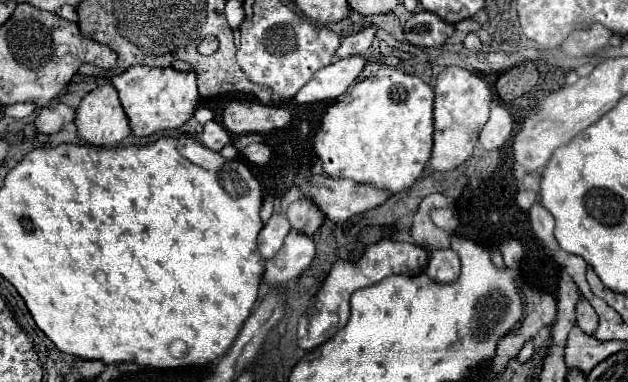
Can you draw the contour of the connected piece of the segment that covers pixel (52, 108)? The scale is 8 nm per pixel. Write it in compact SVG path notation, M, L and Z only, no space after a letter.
M51 103L39 111L39 115L35 117L35 127L39 133L51 135L57 133L65 123L71 123L73 115L75 111L71 107L63 103Z

